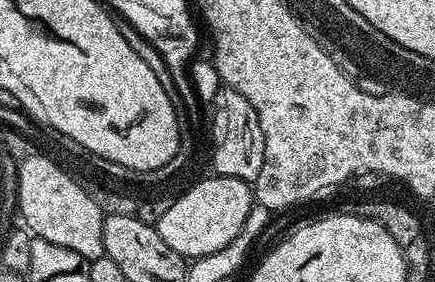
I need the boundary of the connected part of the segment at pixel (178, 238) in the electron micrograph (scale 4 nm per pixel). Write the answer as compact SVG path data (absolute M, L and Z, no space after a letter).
M218 179L217 182L201 183L193 192L184 193L175 201L163 217L155 224L159 237L175 249L175 253L184 255L192 261L199 257L207 257L211 253L219 253L235 237L239 237L239 229L247 221L251 209L255 205L253 193L243 193L239 185L234 185L232 179Z

